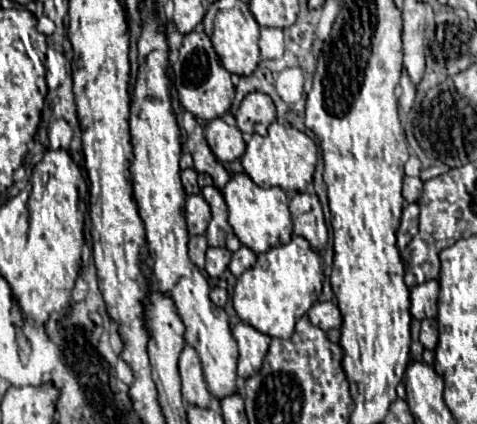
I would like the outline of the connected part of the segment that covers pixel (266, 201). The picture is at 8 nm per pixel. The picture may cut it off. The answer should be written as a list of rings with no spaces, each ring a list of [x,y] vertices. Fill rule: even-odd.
[[[234,173],[222,189],[222,195],[228,205],[228,223],[242,245],[250,247],[254,253],[264,253],[274,245],[290,241],[292,219],[288,211],[288,195],[280,187],[264,189],[258,187],[246,173]]]

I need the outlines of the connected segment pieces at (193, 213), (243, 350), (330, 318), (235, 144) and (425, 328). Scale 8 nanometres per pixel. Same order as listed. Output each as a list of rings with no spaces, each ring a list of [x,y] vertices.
[[[198,193],[198,195],[188,195],[186,197],[186,223],[188,223],[188,231],[192,235],[204,235],[208,221],[210,221],[210,207],[206,203],[206,199]]]
[[[244,321],[234,325],[232,335],[234,335],[234,339],[238,343],[238,349],[240,349],[238,375],[246,379],[246,377],[258,373],[258,369],[262,365],[262,359],[268,351],[268,345],[270,345],[270,337],[256,331],[252,325],[248,325]]]
[[[330,301],[324,303],[316,303],[312,305],[312,309],[308,311],[308,317],[314,325],[318,325],[320,329],[328,331],[328,329],[338,329],[342,325],[342,315],[338,311],[338,307]]]
[[[218,117],[218,119],[212,119],[206,123],[204,133],[206,133],[206,141],[218,161],[234,161],[234,159],[242,157],[246,143],[244,143],[238,127],[230,127]]]
[[[424,319],[424,321],[422,321],[420,343],[422,343],[426,349],[430,349],[430,351],[434,351],[436,345],[438,345],[438,329],[434,327],[434,323],[432,323],[430,319]]]

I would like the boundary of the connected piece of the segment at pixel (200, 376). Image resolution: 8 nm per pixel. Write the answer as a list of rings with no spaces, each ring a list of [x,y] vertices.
[[[190,345],[182,349],[178,369],[182,377],[182,397],[188,403],[194,403],[198,407],[210,407],[214,397],[208,391],[208,385],[204,381],[204,373],[202,373],[202,365],[196,349],[192,349]]]

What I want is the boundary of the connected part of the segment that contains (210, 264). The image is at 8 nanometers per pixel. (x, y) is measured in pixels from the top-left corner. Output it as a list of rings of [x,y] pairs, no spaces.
[[[210,247],[206,253],[206,273],[210,277],[220,277],[230,261],[230,251],[222,249],[222,247]]]

